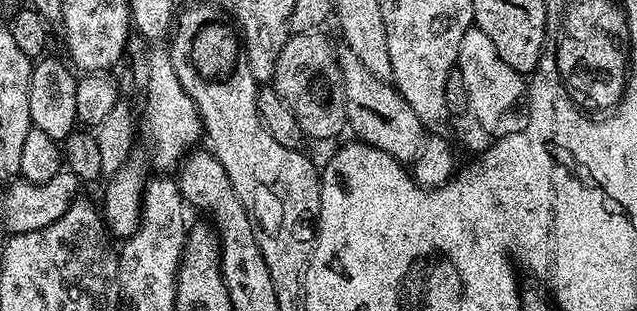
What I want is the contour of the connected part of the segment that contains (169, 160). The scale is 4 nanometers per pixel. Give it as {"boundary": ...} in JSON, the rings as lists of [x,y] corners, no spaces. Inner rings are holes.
{"boundary":[[[157,44],[150,47],[147,56],[149,68],[145,88],[145,110],[139,120],[139,130],[149,144],[154,164],[159,170],[176,167],[182,158],[190,153],[193,144],[202,137],[201,118],[194,101],[183,91],[179,78],[175,75],[174,66],[170,62],[168,47]]]}

